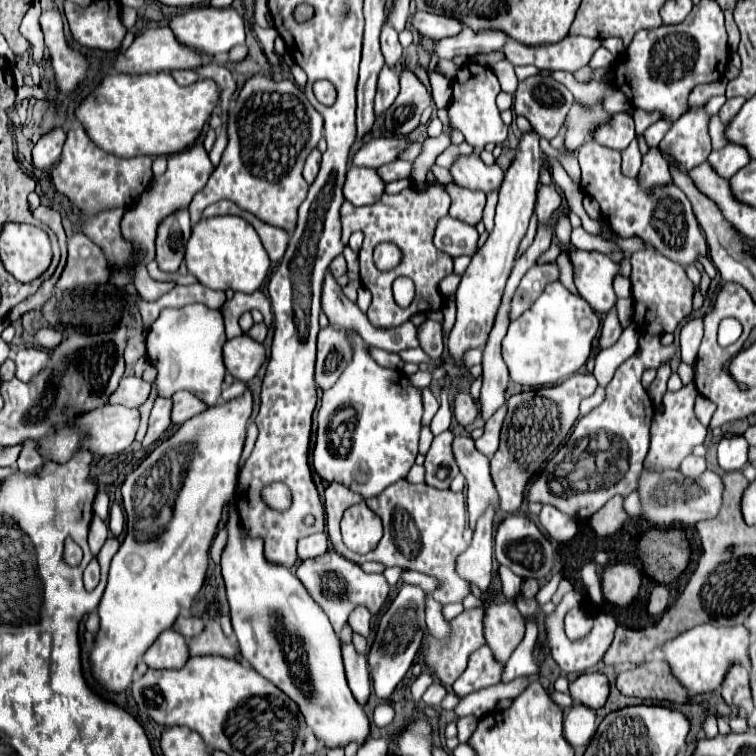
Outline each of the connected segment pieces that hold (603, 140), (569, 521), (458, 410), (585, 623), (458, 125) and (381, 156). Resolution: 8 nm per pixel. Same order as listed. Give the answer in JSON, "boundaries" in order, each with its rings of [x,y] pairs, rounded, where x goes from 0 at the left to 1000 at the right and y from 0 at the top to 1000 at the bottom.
{"boundaries":[[[[815,151],[807,161],[807,167],[794,167],[791,177],[786,177],[786,185],[802,196],[810,198],[828,198],[831,190],[839,185],[839,159],[831,151]]],[[[717,669],[712,680],[712,693],[720,698],[725,712],[733,717],[751,717],[762,709],[762,701],[765,701],[762,688],[757,683],[743,680],[733,669]]],[[[611,516],[598,524],[598,542],[601,542],[603,556],[606,556],[611,563],[622,561],[622,558],[632,550],[632,540],[630,540],[624,524],[622,524],[619,519],[611,519]]],[[[757,804],[746,817],[746,833],[754,847],[770,844],[770,839],[780,836],[780,828],[783,828],[783,817],[770,804]]],[[[616,82],[601,101],[598,106],[598,135],[593,140],[593,156],[595,156],[595,169],[608,172],[614,177],[614,183],[619,185],[619,190],[624,190],[630,196],[630,201],[635,204],[640,198],[640,193],[648,185],[669,185],[669,164],[661,156],[661,146],[656,140],[656,127],[661,124],[661,111],[656,98],[638,85],[630,82]]],[[[495,183],[476,193],[476,198],[466,209],[466,220],[476,222],[500,222],[505,217],[513,217],[524,212],[524,206],[542,193],[534,183]]]]}

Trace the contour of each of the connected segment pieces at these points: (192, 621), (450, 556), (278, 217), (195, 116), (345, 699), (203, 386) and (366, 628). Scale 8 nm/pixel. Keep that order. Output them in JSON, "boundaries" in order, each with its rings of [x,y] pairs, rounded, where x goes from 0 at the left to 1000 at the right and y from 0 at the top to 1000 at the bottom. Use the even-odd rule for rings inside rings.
{"boundaries":[[[[235,815],[235,820],[230,823],[228,831],[249,847],[249,844],[254,844],[257,839],[265,839],[265,836],[267,836],[267,828],[270,828],[267,820],[259,817],[259,815]]],[[[526,635],[519,643],[513,643],[513,653],[487,659],[484,667],[489,675],[495,675],[508,693],[508,709],[503,720],[487,730],[487,733],[471,733],[460,728],[450,709],[450,685],[452,677],[476,664],[479,656],[468,653],[463,646],[442,638],[434,640],[429,648],[429,675],[431,675],[431,706],[437,714],[437,722],[452,733],[455,738],[481,746],[481,743],[503,743],[511,751],[526,749],[534,754],[550,754],[558,759],[574,762],[582,772],[574,783],[574,794],[582,799],[593,796],[611,796],[614,788],[622,786],[622,778],[616,767],[611,767],[603,759],[603,738],[619,725],[619,720],[611,712],[611,704],[616,698],[616,667],[611,659],[595,659],[595,664],[582,656],[582,651],[561,651],[561,640],[542,640],[537,635]]],[[[354,101],[328,103],[302,146],[302,193],[294,212],[275,243],[249,272],[254,296],[265,294],[272,272],[299,262],[347,294],[386,307],[394,272],[407,251],[407,241],[399,235],[399,214],[426,183],[426,164],[426,153],[386,106],[365,108]]],[[[222,95],[206,98],[146,98],[140,101],[101,143],[101,156],[111,167],[116,183],[138,201],[156,204],[159,209],[175,206],[222,206],[254,193],[270,164],[275,161],[283,140],[288,138],[288,114],[283,106],[262,106],[251,114],[235,114]]],[[[304,664],[296,698],[302,704],[302,714],[294,728],[291,749],[299,770],[310,839],[315,844],[323,873],[328,873],[341,892],[354,897],[384,926],[394,931],[405,960],[431,989],[458,989],[463,981],[479,987],[489,976],[489,952],[460,910],[452,886],[450,847],[442,839],[431,812],[415,796],[392,759],[386,759],[373,746],[357,746],[352,741],[349,714],[323,704],[310,664]],[[370,823],[376,823],[376,828],[384,828],[384,833],[389,833],[389,839],[394,839],[402,849],[402,860],[410,870],[410,899],[415,905],[410,921],[399,918],[389,907],[384,889],[378,886],[378,870],[373,870],[373,849],[368,849],[368,833],[373,833]]],[[[267,402],[214,410],[193,444],[196,479],[209,492],[204,503],[209,524],[225,526],[230,519],[246,516],[272,537],[288,534],[299,495],[299,487],[294,484],[294,452],[299,452],[299,444],[291,410],[280,410]]],[[[471,802],[460,817],[460,825],[466,828],[468,836],[476,836],[479,841],[487,841],[489,839],[489,820],[491,812],[487,808],[487,804],[481,802]]]]}

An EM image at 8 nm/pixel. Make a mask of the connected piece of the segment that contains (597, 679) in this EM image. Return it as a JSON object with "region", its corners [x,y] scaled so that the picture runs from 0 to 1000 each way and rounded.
{"region":[[[775,889],[775,892],[767,892],[759,902],[754,902],[751,913],[759,929],[791,939],[799,934],[807,910],[804,910],[804,897],[799,892]]]}

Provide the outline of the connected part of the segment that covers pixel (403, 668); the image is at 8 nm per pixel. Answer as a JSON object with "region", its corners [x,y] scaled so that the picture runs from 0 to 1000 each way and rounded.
{"region":[[[532,775],[526,783],[524,794],[516,799],[516,804],[505,812],[495,849],[484,865],[487,873],[487,886],[489,886],[489,899],[492,899],[492,915],[503,923],[511,926],[526,902],[534,897],[534,892],[542,886],[548,868],[556,857],[556,849],[563,839],[563,823],[561,823],[561,780],[553,775]]]}

